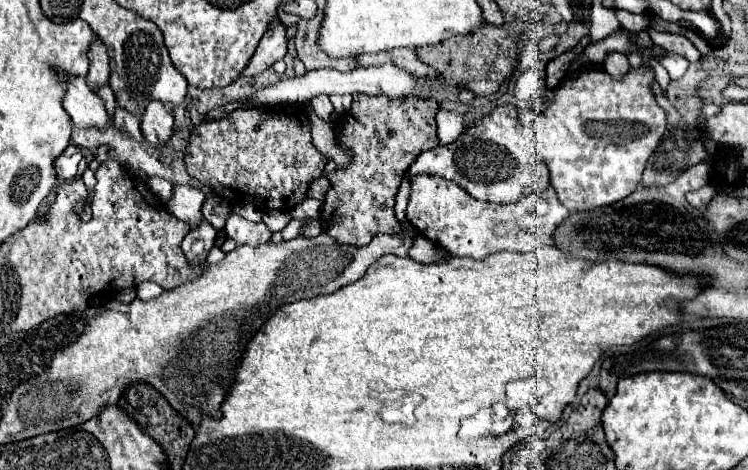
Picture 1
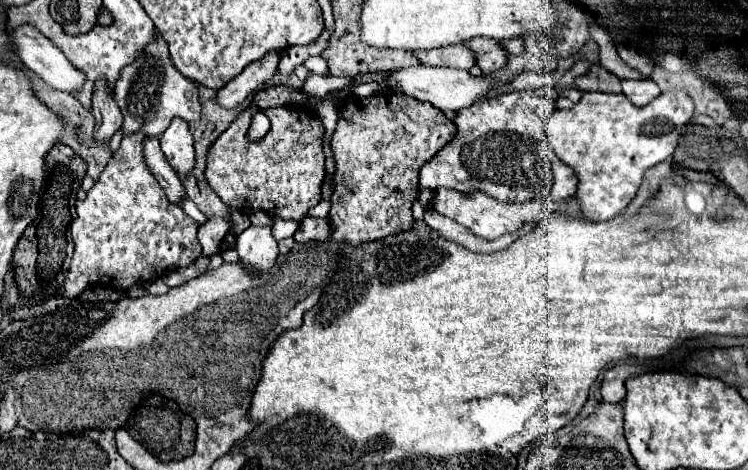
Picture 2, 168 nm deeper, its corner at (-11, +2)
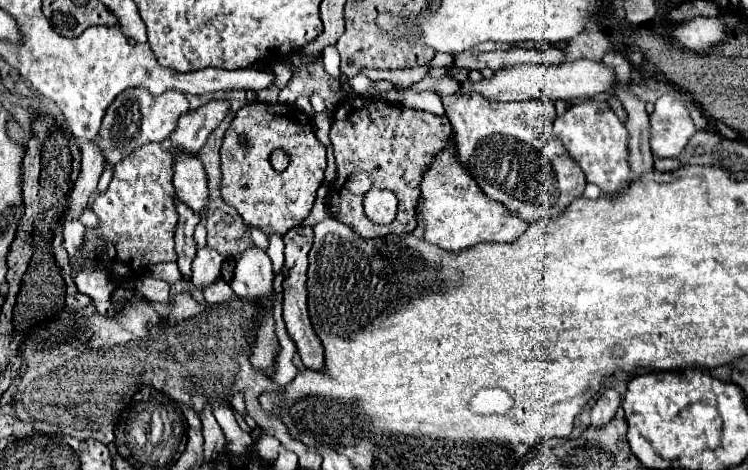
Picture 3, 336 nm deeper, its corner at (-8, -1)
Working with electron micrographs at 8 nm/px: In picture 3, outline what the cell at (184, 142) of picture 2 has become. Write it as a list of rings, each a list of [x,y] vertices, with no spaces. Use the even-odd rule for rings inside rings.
[[[174,155],[174,189],[178,199],[182,199],[196,213],[204,213],[208,201],[206,171],[196,155]]]

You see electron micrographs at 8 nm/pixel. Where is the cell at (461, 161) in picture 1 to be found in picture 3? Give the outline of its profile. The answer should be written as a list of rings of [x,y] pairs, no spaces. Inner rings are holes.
[[[446,95],[444,97],[446,117],[452,123],[454,151],[456,159],[468,169],[472,179],[482,187],[482,191],[508,207],[510,213],[532,223],[538,219],[554,219],[564,207],[582,195],[586,187],[584,173],[580,165],[564,151],[560,139],[552,131],[556,119],[556,109],[550,99],[532,101],[512,101],[512,103],[492,103],[482,95]]]

